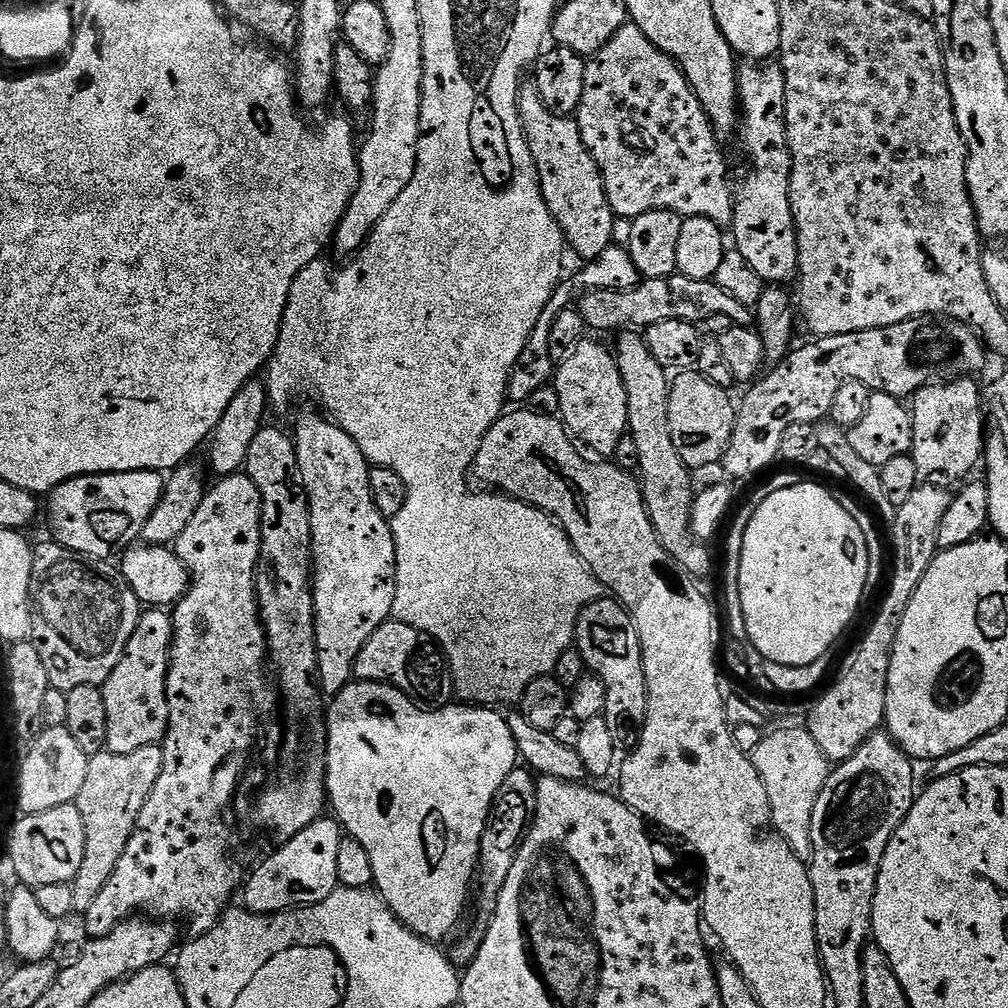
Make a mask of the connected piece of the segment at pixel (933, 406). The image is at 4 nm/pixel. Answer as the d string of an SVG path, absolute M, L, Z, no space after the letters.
M952 378L947 382L933 382L924 388L919 388L910 400L912 414L912 450L914 466L918 466L921 477L940 478L949 476L952 480L963 481L972 467L982 460L986 427L984 428L984 412L980 409L980 388L972 378Z

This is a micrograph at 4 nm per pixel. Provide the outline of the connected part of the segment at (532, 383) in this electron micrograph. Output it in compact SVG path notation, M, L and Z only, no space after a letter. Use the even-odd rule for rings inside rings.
M624 246L607 248L599 258L591 261L590 267L584 266L577 276L572 276L569 280L568 277L561 279L550 302L546 302L546 310L542 310L542 314L538 317L538 326L534 326L534 334L530 334L518 362L514 362L514 370L508 379L508 400L516 403L513 404L516 406L527 405L530 394L547 388L553 383L554 365L550 358L550 329L553 328L554 318L559 312L569 308L573 302L579 301L585 291L591 289L593 285L598 288L609 288L615 292L625 292L638 287L641 279L638 266L634 266L634 258L630 258L627 247ZM588 268L592 268L592 272Z

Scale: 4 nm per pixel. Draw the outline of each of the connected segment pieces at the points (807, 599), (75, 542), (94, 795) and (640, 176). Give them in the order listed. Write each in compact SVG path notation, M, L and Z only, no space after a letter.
M792 484L789 488L780 488L772 492L756 509L751 509L746 526L744 539L740 545L740 573L736 585L740 588L742 598L742 614L744 615L744 629L750 634L750 642L770 662L778 662L786 666L806 666L806 662L825 659L829 655L832 643L848 628L848 623L856 616L860 608L860 599L866 595L866 566L868 565L868 551L866 538L862 538L862 530L858 526L855 515L847 512L826 489L820 484Z
M142 470L141 472L103 472L97 476L79 476L73 480L62 482L46 496L46 512L52 523L55 543L66 546L70 551L87 558L92 562L101 562L119 557L140 540L142 526L154 514L154 506L158 506L158 498L164 493L165 477L159 472Z
M160 744L142 746L134 754L114 754L101 750L89 759L86 780L74 801L78 814L82 814L84 827L84 853L80 875L74 881L77 893L95 894L110 878L130 834L136 829L136 819L162 770L164 750Z
M631 22L625 24L623 28L618 30L618 34L614 34L614 38L610 38L610 42L606 42L606 46L602 46L602 50L598 50L585 63L582 102L574 113L574 119L576 125L580 128L582 142L586 142L586 150L590 150L594 162L598 162L598 170L602 174L602 182L606 186L606 198L619 219L633 220L650 210L670 209L683 217L710 218L711 221L723 228L731 225L735 208L734 192L728 186L726 178L728 170L724 156L712 145L715 140L718 140L718 133L712 127L712 123L708 121L708 116L704 113L704 107L701 106L700 99L692 91L679 64L666 54L662 54L662 50L658 50L658 46L654 46L654 42L650 42L650 38L646 38L646 34L642 34L642 30L638 30L636 24Z

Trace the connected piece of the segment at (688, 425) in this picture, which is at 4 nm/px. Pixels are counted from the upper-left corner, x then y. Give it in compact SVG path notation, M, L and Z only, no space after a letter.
M684 370L671 381L672 385L672 431L682 436L682 455L685 460L705 460L708 464L719 465L724 452L732 442L732 431L736 425L737 405L732 404L725 389L714 386L695 370Z

